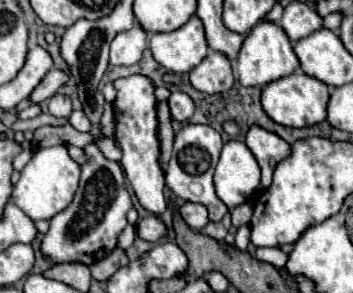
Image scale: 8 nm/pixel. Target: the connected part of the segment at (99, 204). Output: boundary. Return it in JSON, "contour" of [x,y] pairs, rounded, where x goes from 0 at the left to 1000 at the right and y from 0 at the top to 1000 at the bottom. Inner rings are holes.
{"contour":[[[272,495],[238,502],[249,549],[232,563],[232,604],[210,686],[142,747],[142,782],[113,829],[119,870],[147,898],[238,898],[261,904],[323,857],[334,802],[357,775],[357,727],[374,679],[351,638],[340,556],[300,543]]]}

